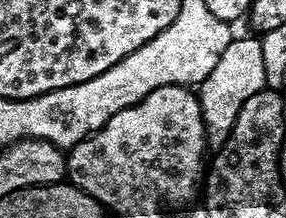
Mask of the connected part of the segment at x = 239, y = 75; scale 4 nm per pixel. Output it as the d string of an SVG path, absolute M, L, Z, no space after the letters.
M234 37L221 54L220 61L213 66L212 73L197 88L196 94L206 122L206 137L211 148L217 149L224 145L224 141L232 133L232 125L236 125L236 117L240 117L244 101L266 87L262 40L258 37L250 38L254 39Z

